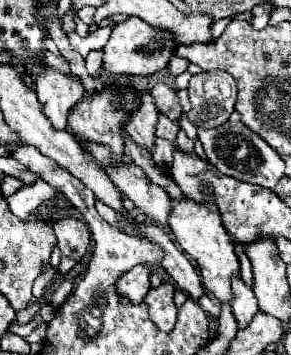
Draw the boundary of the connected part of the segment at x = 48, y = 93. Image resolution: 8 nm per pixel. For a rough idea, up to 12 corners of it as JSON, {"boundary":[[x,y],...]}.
{"boundary":[[51,67],[35,77],[43,113],[55,129],[85,93],[73,75]]}

